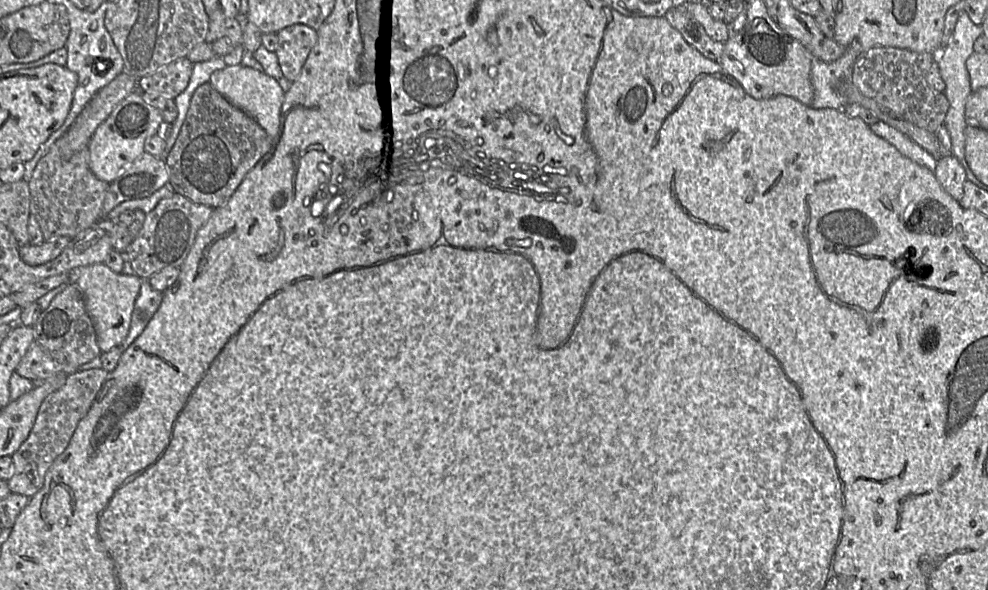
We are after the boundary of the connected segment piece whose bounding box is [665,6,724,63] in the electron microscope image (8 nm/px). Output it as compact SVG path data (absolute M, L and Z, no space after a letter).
M673 7L666 13L665 18L704 57L720 63L724 43L713 40L684 7Z

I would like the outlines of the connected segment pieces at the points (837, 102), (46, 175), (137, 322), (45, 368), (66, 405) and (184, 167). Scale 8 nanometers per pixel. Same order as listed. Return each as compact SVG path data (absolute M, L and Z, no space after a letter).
M851 44L846 47L843 55L833 62L813 58L811 69L813 108L842 109L845 106L840 86L845 82L851 82L854 62L862 52L864 51L859 44Z
M56 143L37 163L31 179L28 181L30 191L30 218L34 218L42 231L45 241L66 236L76 237L83 230L91 227L103 218L102 206L109 183L98 179L89 166L89 149L83 149L69 160L63 160L58 154Z
M142 279L139 294L135 300L129 331L123 342L118 346L125 351L143 332L154 313L159 308L163 293L154 289L148 279Z
M33 342L18 364L16 372L31 381L45 381L63 371L59 364Z
M103 368L77 371L68 375L65 384L43 400L27 439L11 455L13 476L7 481L11 493L31 498L42 488L47 470L67 448L79 421L88 413L107 375Z
M209 83L193 93L173 147L165 153L172 189L196 204L224 205L249 170L269 151L272 139L246 112L232 105Z

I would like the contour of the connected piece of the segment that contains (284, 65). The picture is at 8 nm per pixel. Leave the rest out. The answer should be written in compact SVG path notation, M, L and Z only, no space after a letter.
M293 24L277 33L275 53L284 77L291 83L299 76L308 54L317 41L317 31L304 24Z

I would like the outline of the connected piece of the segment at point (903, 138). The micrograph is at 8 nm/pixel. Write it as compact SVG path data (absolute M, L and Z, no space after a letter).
M880 119L869 126L873 133L895 146L902 155L931 171L935 170L938 158L923 149L907 135Z

